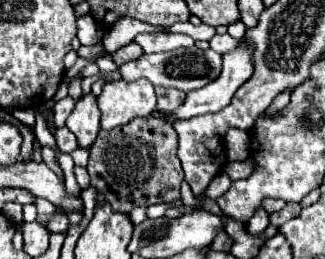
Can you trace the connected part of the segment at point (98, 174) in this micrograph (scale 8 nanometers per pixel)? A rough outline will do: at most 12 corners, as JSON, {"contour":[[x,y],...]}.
{"contour":[[138,116],[90,146],[92,186],[128,214],[184,180],[170,122]]}

